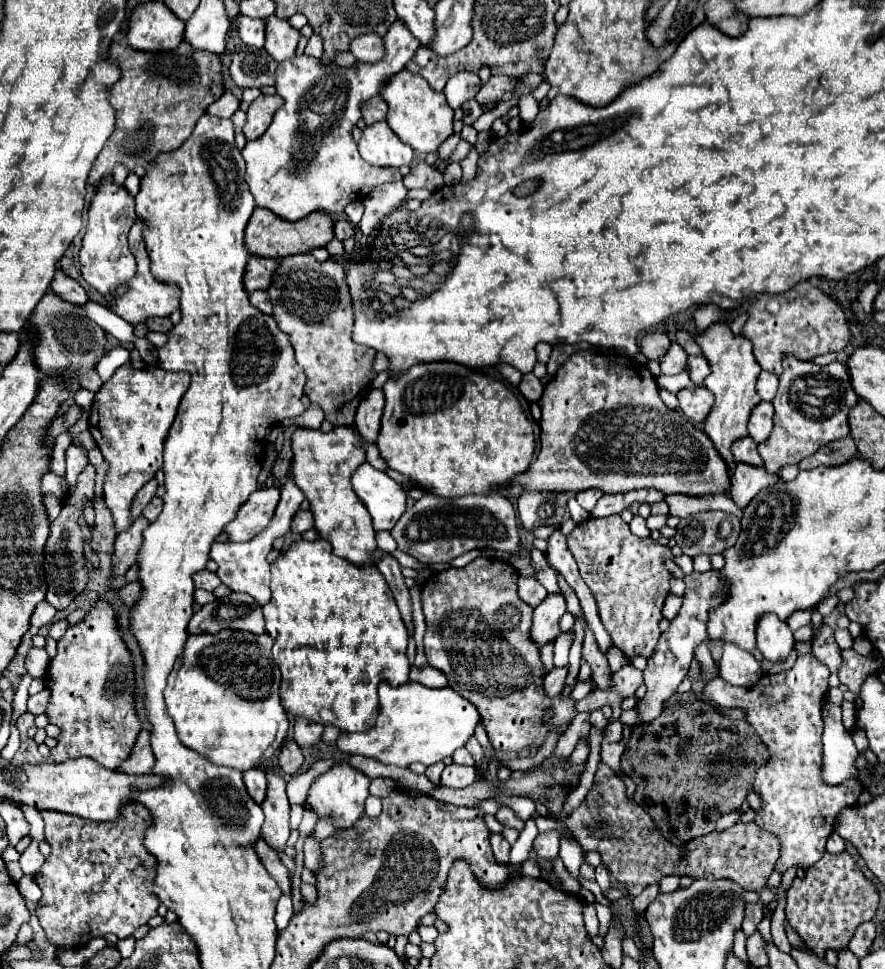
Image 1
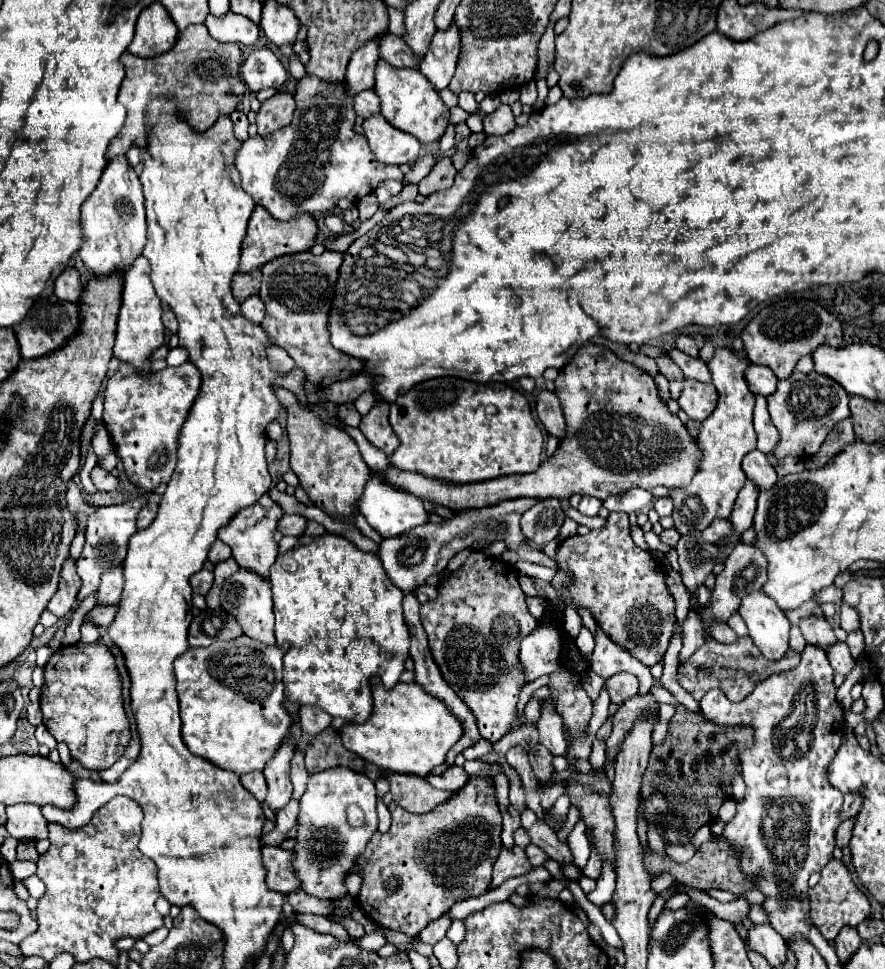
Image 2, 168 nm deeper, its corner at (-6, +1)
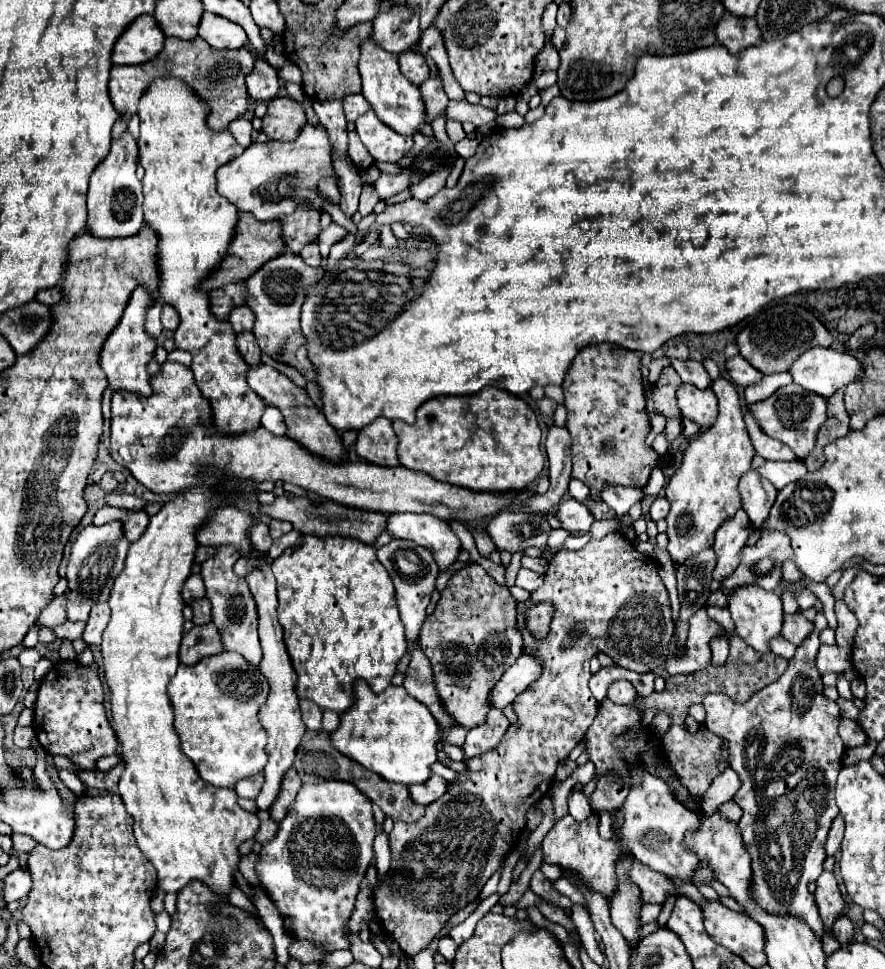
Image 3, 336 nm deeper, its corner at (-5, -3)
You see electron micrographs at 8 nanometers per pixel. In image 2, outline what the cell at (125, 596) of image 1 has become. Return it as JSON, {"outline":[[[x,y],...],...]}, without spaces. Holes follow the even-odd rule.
{"outline":[[[113,604],[113,606],[95,606],[87,618],[91,618],[97,626],[109,626],[109,622],[117,616],[117,608],[119,604]]]}

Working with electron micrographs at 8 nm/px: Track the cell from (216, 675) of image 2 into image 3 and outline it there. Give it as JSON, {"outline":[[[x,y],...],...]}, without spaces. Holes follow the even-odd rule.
{"outline":[[[222,652],[216,656],[208,656],[194,666],[178,666],[176,676],[168,684],[168,696],[174,708],[174,728],[180,740],[180,750],[186,754],[196,766],[200,778],[218,788],[234,788],[238,780],[260,774],[266,766],[266,732],[260,728],[258,710],[264,706],[270,688],[266,678],[246,664],[246,660],[236,652]]]}

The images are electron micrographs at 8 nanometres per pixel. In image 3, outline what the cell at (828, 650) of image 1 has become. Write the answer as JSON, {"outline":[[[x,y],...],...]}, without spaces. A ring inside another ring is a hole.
{"outline":[[[786,614],[784,616],[780,636],[786,638],[788,642],[792,642],[794,646],[800,646],[810,632],[812,632],[812,622],[806,620],[802,614],[792,614],[792,616]]]}

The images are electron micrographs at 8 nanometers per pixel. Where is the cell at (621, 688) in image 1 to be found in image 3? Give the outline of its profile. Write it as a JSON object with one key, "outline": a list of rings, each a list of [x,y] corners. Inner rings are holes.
{"outline":[[[618,680],[608,688],[608,698],[616,704],[628,704],[628,700],[636,698],[636,690],[628,680]]]}

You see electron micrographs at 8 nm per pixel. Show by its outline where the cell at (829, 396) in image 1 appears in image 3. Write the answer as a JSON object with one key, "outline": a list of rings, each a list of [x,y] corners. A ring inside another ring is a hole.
{"outline":[[[788,384],[784,388],[778,388],[770,398],[748,406],[748,410],[756,418],[760,430],[766,436],[790,446],[798,458],[804,458],[808,456],[808,452],[812,452],[816,442],[816,432],[820,424],[824,424],[824,416],[826,416],[824,398],[812,396],[812,392],[804,392],[798,384]]]}

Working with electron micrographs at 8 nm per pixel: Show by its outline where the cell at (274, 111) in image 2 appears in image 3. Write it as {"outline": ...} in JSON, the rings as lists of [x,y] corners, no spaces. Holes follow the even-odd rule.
{"outline":[[[282,96],[268,102],[268,112],[262,118],[262,132],[270,140],[288,142],[296,140],[304,124],[306,124],[304,108],[296,100]]]}

